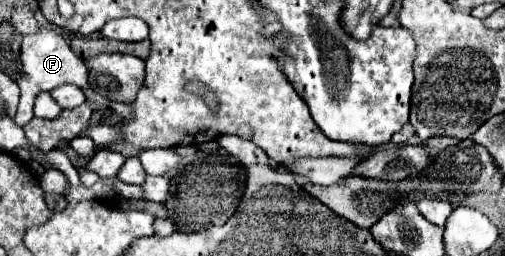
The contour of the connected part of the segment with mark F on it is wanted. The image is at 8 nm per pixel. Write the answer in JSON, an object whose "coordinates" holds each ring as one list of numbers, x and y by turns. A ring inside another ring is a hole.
{"coordinates":[[42,27,40,31,26,35,22,39,22,47,20,47,20,77,18,77,18,87,22,91,22,107,18,107,16,113,16,125,26,125,32,117,34,117,34,99,38,97,38,93,42,91,52,91,54,87,60,87,64,83,72,83,78,87,88,87,88,67,86,63,72,53,72,49,68,47,68,43,64,41,60,31,54,29,46,29]]}

